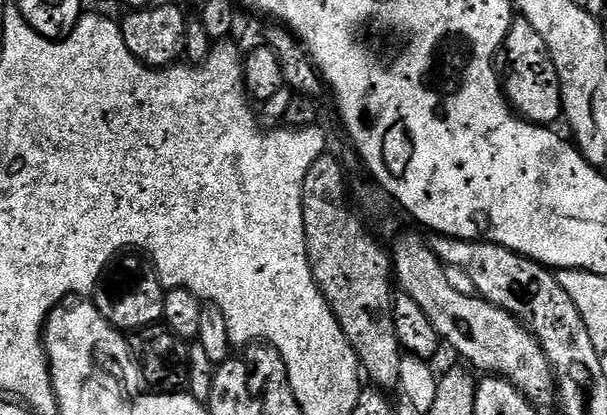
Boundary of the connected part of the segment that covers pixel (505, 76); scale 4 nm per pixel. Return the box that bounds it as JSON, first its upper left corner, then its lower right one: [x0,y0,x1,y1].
[494,16,564,127]

